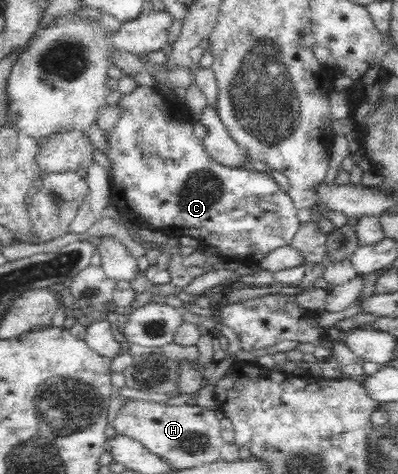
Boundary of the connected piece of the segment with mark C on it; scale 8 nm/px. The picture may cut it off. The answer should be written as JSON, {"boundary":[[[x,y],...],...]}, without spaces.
{"boundary":[[[135,87],[131,93],[127,93],[127,96],[119,97],[119,117],[115,121],[115,125],[111,129],[104,131],[106,140],[106,147],[103,155],[107,157],[109,161],[109,179],[112,183],[112,191],[110,194],[110,201],[120,211],[120,215],[127,219],[129,222],[144,226],[149,229],[161,229],[165,231],[167,235],[175,235],[175,237],[181,237],[181,235],[187,235],[187,237],[193,237],[198,239],[199,248],[204,249],[209,247],[215,247],[219,249],[221,255],[225,257],[235,257],[235,259],[253,259],[253,261],[259,261],[264,258],[269,252],[274,249],[290,245],[291,240],[294,238],[295,233],[299,229],[300,222],[297,218],[297,209],[293,200],[291,199],[291,192],[281,189],[281,187],[275,182],[268,172],[250,171],[242,169],[240,167],[228,167],[220,165],[217,161],[209,158],[203,150],[201,141],[194,136],[192,128],[192,122],[185,121],[183,117],[179,117],[177,113],[173,113],[170,109],[170,105],[167,103],[167,99],[161,94],[159,89],[152,89],[153,87]]]}

